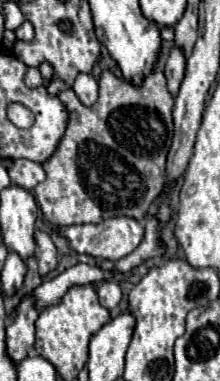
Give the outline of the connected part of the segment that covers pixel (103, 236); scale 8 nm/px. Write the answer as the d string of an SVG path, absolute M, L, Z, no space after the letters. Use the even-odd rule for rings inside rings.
M112 217L96 225L70 225L58 229L58 235L66 239L76 253L118 261L140 245L144 227L130 217Z

